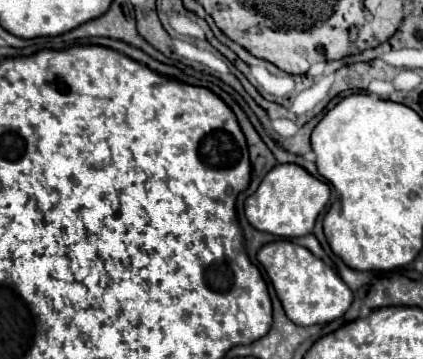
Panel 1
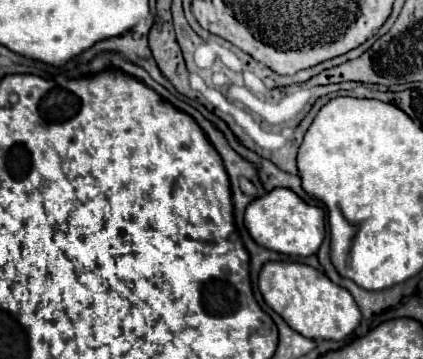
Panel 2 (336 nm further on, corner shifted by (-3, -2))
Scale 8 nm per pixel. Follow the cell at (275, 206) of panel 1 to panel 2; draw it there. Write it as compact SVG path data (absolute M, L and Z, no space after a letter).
M274 188L272 192L256 198L248 204L244 224L254 238L254 242L262 248L286 254L286 256L312 256L318 252L324 240L324 212L318 206L306 204L288 188Z

